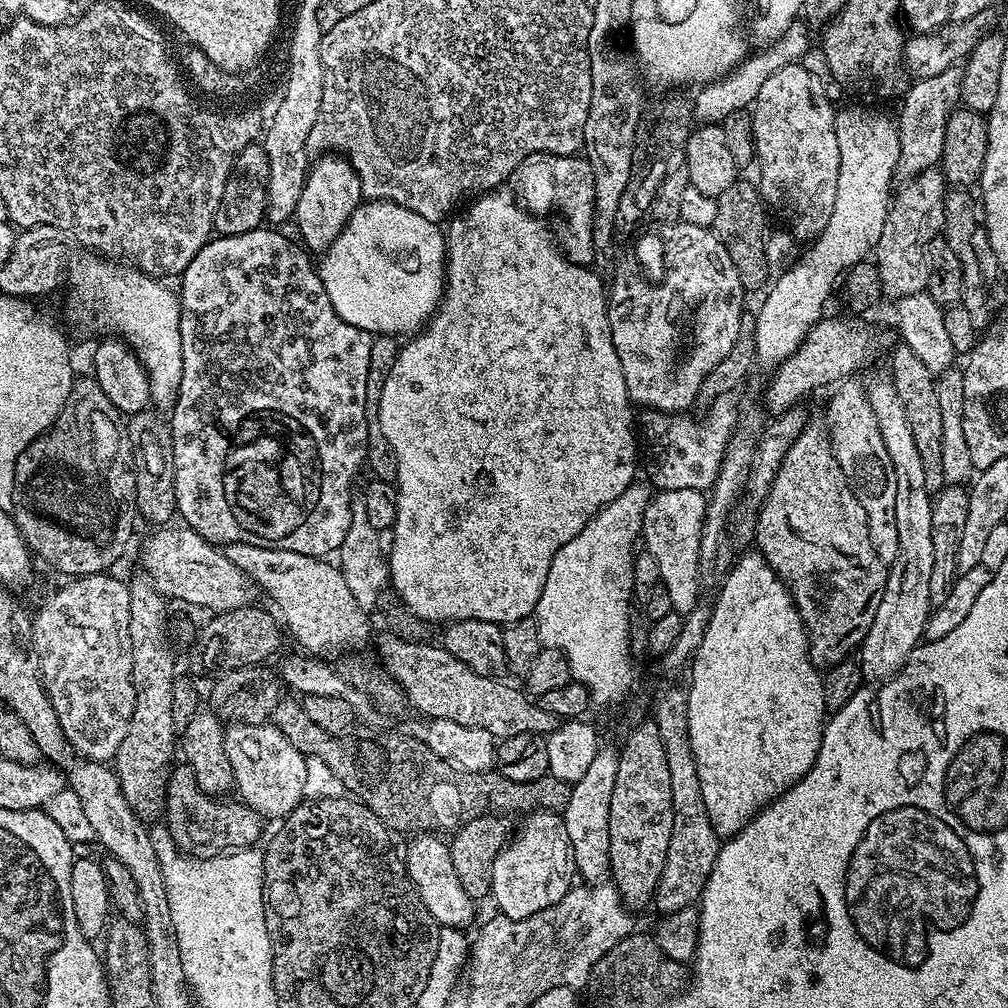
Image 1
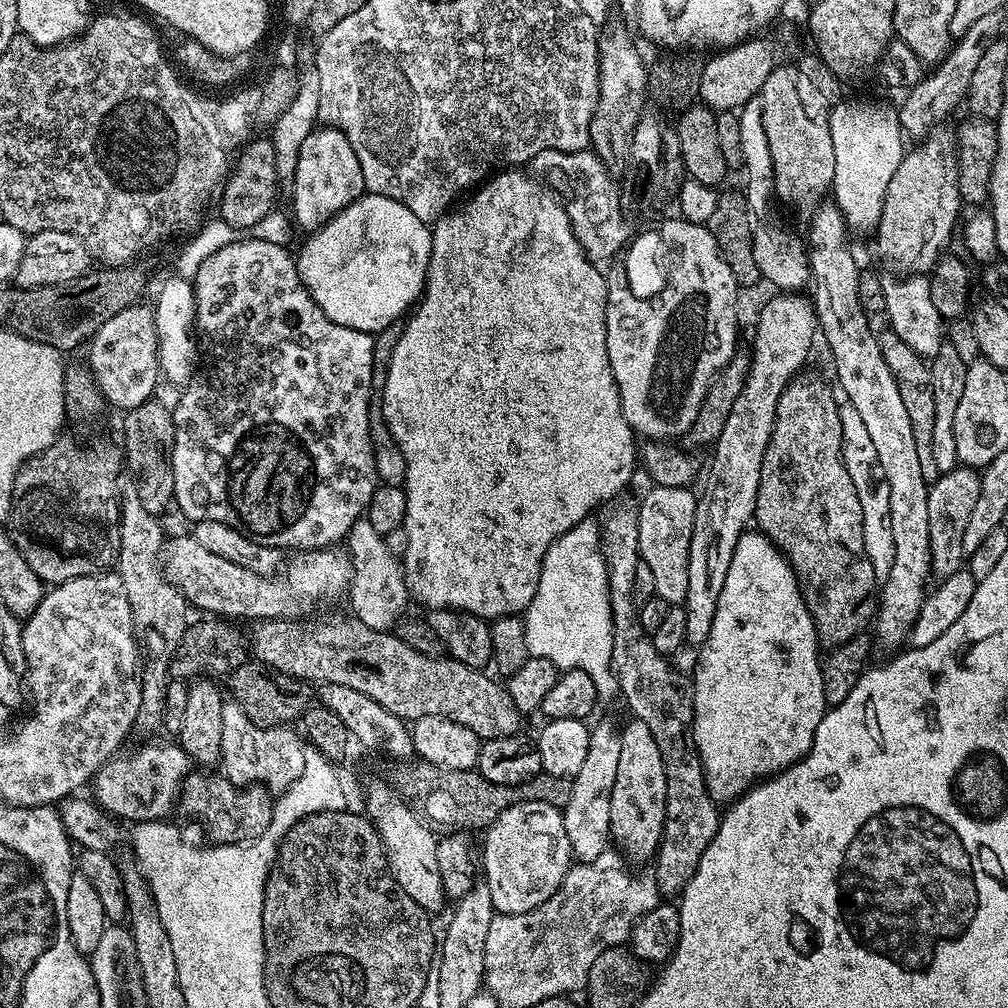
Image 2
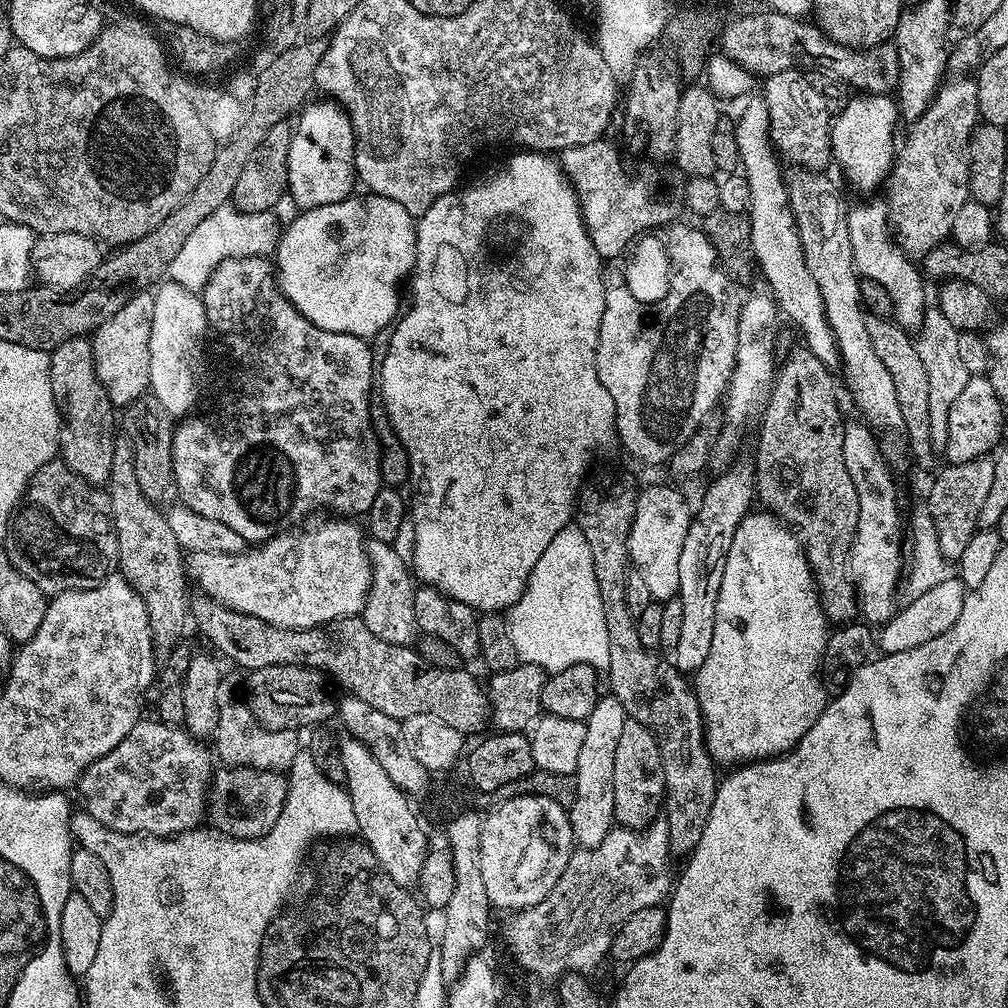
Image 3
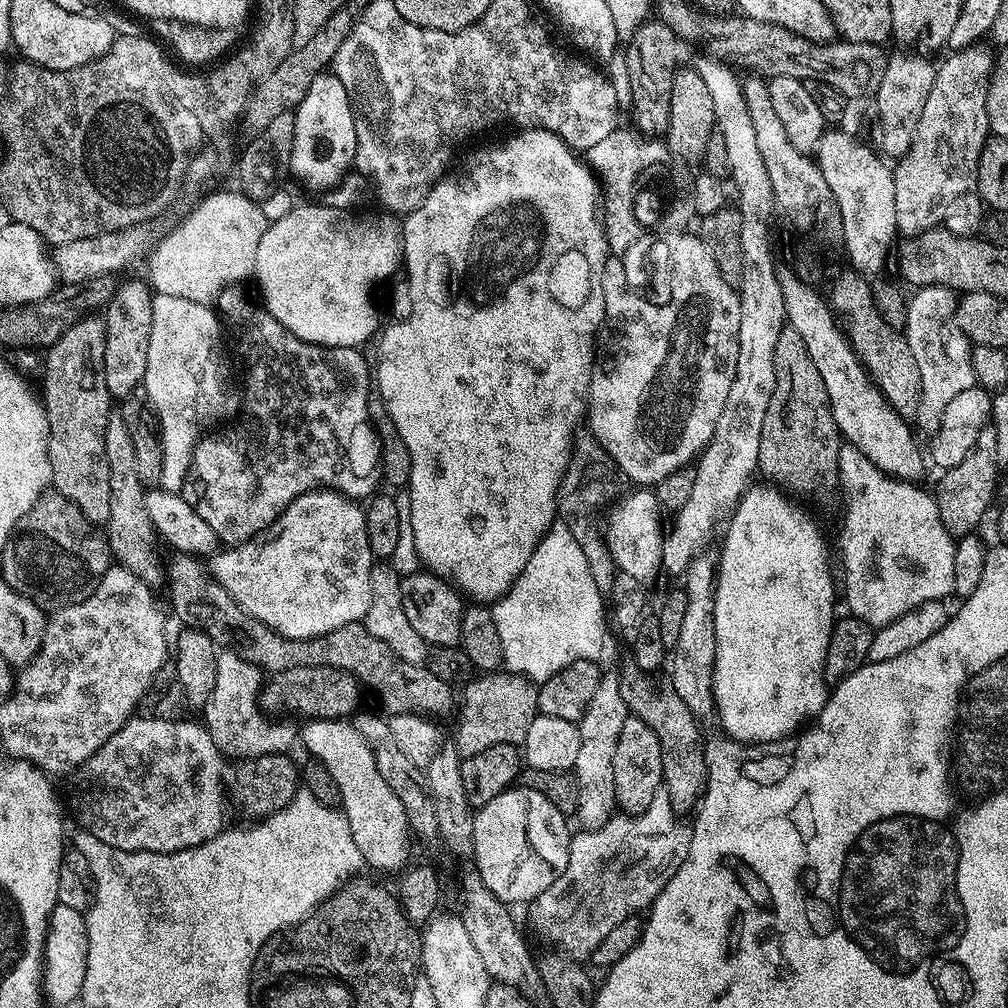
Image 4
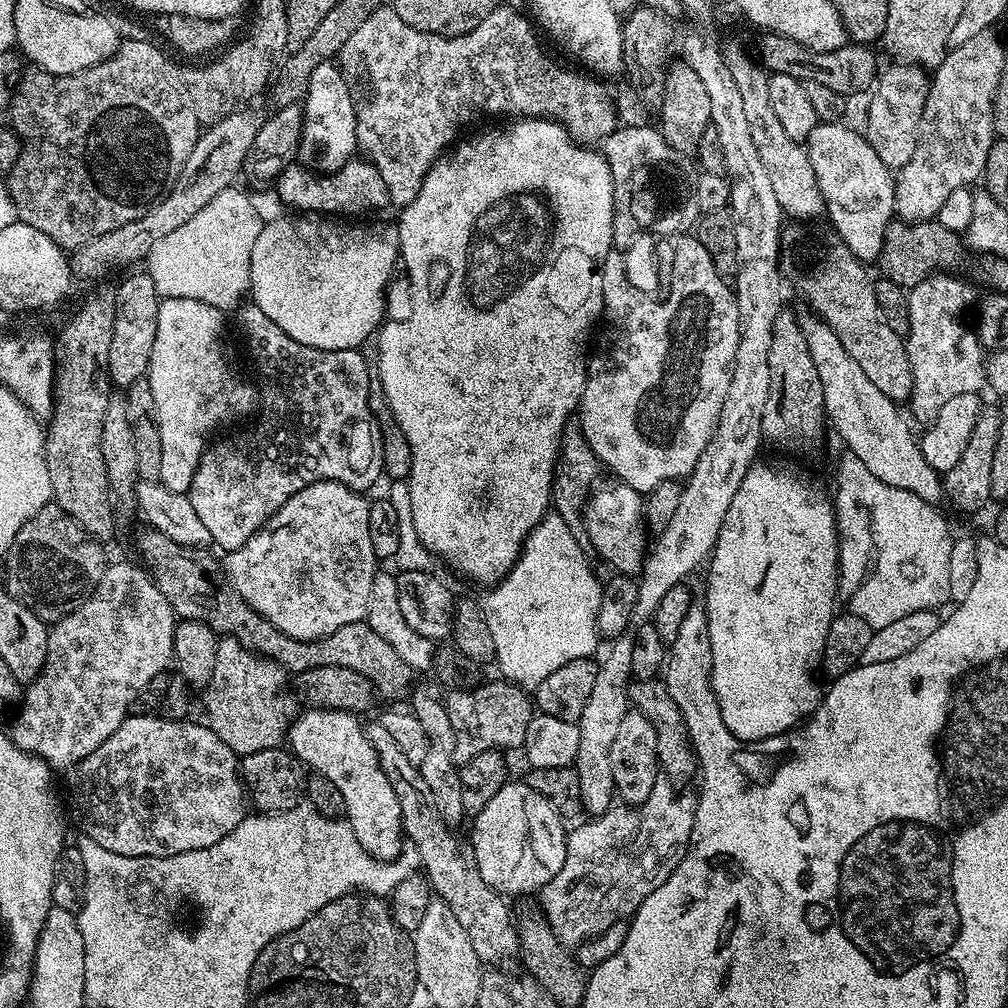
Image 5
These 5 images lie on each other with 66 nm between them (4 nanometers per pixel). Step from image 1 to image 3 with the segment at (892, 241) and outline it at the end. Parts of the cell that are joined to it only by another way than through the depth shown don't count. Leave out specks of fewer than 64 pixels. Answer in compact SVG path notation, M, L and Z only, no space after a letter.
M956 74L945 79L932 97L928 109L917 120L911 121L908 137L902 140L888 174L886 203L888 223L893 237L904 255L909 258L923 258L927 252L951 237L954 218L958 210L969 200L968 175L970 174L970 141L972 132L981 123L978 110L978 86L968 74Z

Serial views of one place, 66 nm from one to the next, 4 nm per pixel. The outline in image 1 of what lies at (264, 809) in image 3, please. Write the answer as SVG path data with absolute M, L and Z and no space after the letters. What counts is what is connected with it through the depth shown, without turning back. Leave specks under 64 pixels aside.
M183 762L168 773L164 812L168 816L166 827L172 841L190 856L223 856L226 852L253 847L260 836L262 818L257 812L239 799L206 795L198 786L191 766Z

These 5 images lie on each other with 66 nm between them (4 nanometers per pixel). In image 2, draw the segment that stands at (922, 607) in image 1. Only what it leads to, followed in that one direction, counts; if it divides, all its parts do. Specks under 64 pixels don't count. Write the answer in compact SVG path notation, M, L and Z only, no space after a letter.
M834 202L817 203L814 211L816 213L808 224L806 245L811 268L810 299L816 309L816 323L822 340L824 336L832 350L836 376L840 379L839 391L848 395L847 403L852 404L861 415L890 486L890 534L894 534L894 562L878 588L880 604L878 600L874 612L874 640L877 645L899 649L899 644L907 641L908 632L922 610L928 580L932 576L930 514L926 511L930 482L922 478L918 446L914 446L914 430L910 427L902 394L898 394L898 382L894 382L894 374L890 374L890 366L886 366L886 358L882 358L877 333L872 333L868 325L870 314L862 306L862 298L858 294L862 268L856 265L856 256L848 245L850 229L844 223L840 207Z

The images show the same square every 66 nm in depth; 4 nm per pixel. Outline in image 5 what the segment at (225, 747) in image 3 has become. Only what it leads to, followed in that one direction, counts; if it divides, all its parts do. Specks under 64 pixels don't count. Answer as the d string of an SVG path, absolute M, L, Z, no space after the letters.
M236 639L220 640L218 658L214 658L214 678L210 678L202 696L204 708L208 711L208 727L214 730L214 734L218 734L218 738L222 738L222 742L226 742L226 746L230 746L230 750L236 753L237 757L243 758L258 750L278 748L285 743L290 723L298 712L298 702L293 695L284 696L283 690L280 689L284 684L284 676L286 677L285 669L280 665L256 655L255 652L247 652Z

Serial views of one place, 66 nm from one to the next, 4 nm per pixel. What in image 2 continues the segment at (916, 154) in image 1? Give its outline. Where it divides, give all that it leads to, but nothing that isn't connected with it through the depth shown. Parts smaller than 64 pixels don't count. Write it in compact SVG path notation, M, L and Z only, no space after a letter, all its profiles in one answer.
M995 12L994 14L986 14L986 18L974 22L974 26L970 26L970 30L966 30L966 34L959 37L951 45L948 55L939 61L920 83L907 89L905 96L908 97L905 98L904 105L899 105L898 111L900 113L900 126L909 137L923 137L941 122L947 121L944 119L951 114L958 104L965 103L970 78L974 78L974 69L977 68L978 62L982 59L982 54L986 54L986 46L1001 39L1000 27L1004 24L1002 17L1000 12Z

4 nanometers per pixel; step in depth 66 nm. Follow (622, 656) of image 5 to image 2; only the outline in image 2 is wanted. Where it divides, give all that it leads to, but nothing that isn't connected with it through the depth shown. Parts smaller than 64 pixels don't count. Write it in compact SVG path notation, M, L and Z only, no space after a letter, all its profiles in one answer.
M600 724L590 731L590 746L582 770L571 777L570 802L562 809L566 838L570 838L572 855L579 863L585 864L598 854L610 848L610 794L614 790L614 778L618 778L618 757L622 750L620 728L612 724Z

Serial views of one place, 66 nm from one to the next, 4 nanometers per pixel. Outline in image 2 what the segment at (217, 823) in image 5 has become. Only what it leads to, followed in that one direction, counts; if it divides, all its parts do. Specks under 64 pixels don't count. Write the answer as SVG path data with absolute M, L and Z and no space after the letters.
M152 740L133 752L121 751L108 759L96 771L94 799L111 817L121 816L131 822L146 820L167 821L178 808L184 781L190 773L190 759L179 743L168 740Z

